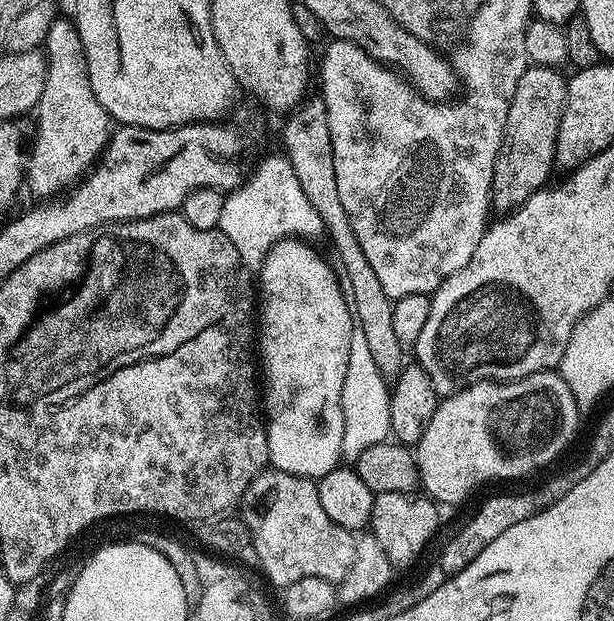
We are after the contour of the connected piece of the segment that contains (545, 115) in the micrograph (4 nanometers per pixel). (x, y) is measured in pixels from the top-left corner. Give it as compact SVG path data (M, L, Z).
M534 65L528 66L527 72L521 77L521 81L517 81L517 93L513 93L513 101L509 105L509 113L507 114L507 120L505 121L505 133L503 134L503 140L501 141L501 149L497 153L497 161L495 162L495 168L493 169L493 185L491 186L491 201L494 210L499 213L507 213L512 209L519 206L520 203L524 203L528 197L534 193L534 191L541 191L544 187L548 186L549 180L547 179L551 175L551 170L556 170L557 164L555 161L555 150L557 149L557 133L561 129L561 117L563 116L563 106L567 100L567 81L568 76L562 75L562 70L553 67L536 67Z

